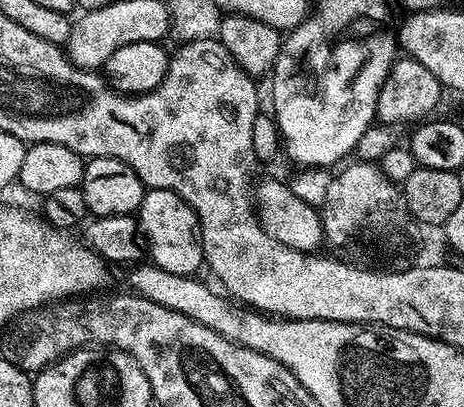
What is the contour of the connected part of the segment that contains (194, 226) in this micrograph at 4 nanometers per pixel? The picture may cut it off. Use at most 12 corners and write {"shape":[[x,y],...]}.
{"shape":[[172,190],[136,209],[149,259],[190,278],[204,264],[198,216]]}

